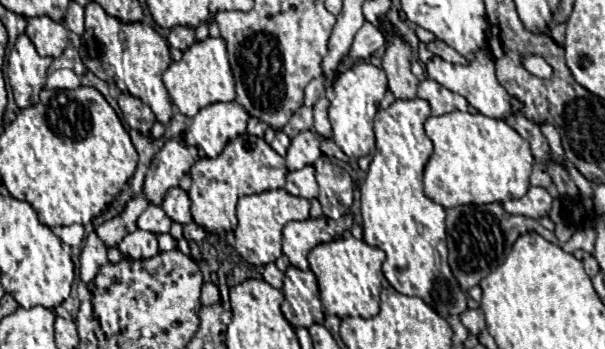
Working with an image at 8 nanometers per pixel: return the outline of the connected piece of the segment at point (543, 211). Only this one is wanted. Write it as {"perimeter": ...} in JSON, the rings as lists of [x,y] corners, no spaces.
{"perimeter":[[[532,186],[522,198],[508,200],[502,206],[510,214],[522,214],[522,216],[538,220],[538,218],[542,218],[542,216],[546,216],[550,212],[550,208],[552,208],[552,196],[548,194],[546,188]]]}

